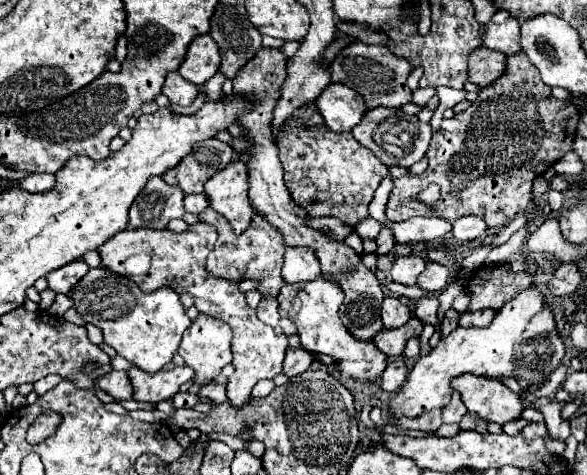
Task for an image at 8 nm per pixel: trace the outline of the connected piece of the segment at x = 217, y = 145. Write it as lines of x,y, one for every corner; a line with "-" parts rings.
205,140
205,144
197,144
193,154
185,156
181,164
169,172
165,172
165,182
181,188
185,194
201,194
203,184
219,170
223,170
235,150
219,140

